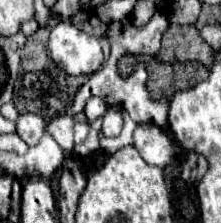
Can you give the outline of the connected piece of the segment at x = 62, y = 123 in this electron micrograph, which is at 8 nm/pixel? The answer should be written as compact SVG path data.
M57 116L47 124L47 132L59 142L61 148L71 148L73 146L73 124L75 124L75 118Z

